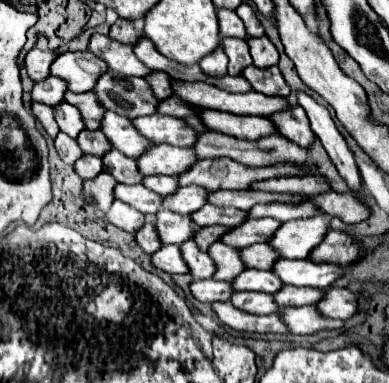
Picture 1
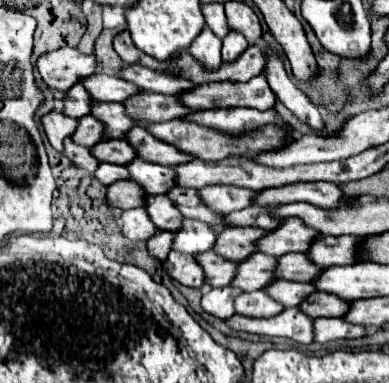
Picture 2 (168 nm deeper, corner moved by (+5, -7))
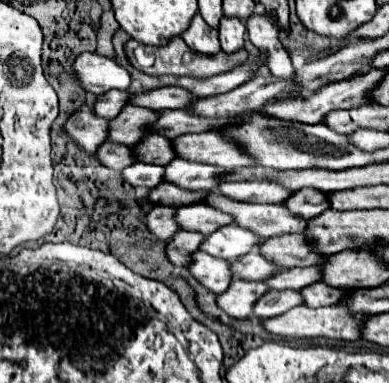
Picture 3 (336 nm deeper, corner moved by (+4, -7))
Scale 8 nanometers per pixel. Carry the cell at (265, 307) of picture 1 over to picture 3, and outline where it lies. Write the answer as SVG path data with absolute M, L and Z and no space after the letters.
M272 289L256 301L254 313L262 319L268 319L268 317L282 315L282 313L286 313L292 307L298 307L298 305L304 305L304 299L298 291L292 291L292 289L276 291L276 289Z

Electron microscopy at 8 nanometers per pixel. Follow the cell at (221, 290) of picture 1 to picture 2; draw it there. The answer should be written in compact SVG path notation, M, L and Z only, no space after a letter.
M219 287L219 289L205 289L203 297L201 297L201 307L219 317L219 319L227 319L235 313L233 309L233 299L239 295L241 291L235 287Z

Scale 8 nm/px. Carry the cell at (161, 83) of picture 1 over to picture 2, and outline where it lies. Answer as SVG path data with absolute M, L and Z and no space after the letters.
M261 73L247 83L209 83L195 85L195 91L177 95L191 109L215 109L215 107L253 107L267 111L275 107L275 93L267 83L267 75Z

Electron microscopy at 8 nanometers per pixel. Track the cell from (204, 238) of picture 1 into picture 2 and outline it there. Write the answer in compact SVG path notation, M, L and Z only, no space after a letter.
M225 227L219 231L219 239L215 241L213 251L225 259L239 261L255 251L255 241L261 235L265 235L265 231L255 227Z

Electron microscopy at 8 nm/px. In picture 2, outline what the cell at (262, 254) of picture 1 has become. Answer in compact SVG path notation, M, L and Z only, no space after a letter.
M287 253L277 259L275 271L279 271L281 279L291 281L303 281L309 283L315 275L319 275L319 269L307 259L305 253Z

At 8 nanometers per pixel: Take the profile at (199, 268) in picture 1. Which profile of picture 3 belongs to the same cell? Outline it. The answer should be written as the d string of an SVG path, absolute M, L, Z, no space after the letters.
M252 251L232 263L234 277L240 277L246 281L264 281L264 279L280 273L280 269L282 267L274 265L270 259L260 255L260 251Z

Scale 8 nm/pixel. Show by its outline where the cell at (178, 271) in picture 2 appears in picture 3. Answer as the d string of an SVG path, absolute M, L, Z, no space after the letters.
M196 251L196 255L192 257L194 261L188 265L188 269L204 287L208 287L214 293L224 293L230 287L230 281L234 275L226 259L212 257L204 251Z

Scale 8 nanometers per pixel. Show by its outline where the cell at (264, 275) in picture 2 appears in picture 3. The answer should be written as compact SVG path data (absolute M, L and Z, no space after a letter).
M320 267L284 269L284 271L280 271L278 275L274 275L272 279L266 279L266 281L272 289L296 289L296 291L300 291L300 289L312 285L312 283L322 281L322 269Z

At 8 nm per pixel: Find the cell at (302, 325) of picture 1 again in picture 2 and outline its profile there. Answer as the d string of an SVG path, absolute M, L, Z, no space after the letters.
M317 317L313 319L313 341L315 343L327 343L335 339L357 339L363 337L367 331L365 327L345 323L341 319L327 319L327 317Z

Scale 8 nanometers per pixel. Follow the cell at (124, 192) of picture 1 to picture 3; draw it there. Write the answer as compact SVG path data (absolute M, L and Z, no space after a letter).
M194 203L194 205L178 207L176 221L180 223L182 229L198 231L202 235L210 235L212 231L234 223L234 219L228 213L218 211L206 203Z

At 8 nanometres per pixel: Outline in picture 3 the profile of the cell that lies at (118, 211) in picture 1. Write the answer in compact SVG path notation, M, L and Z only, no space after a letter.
M156 205L148 215L146 215L146 225L152 231L152 235L156 235L156 239L160 241L168 241L172 239L172 235L176 231L180 231L180 225L174 219L176 207L168 207L168 205Z

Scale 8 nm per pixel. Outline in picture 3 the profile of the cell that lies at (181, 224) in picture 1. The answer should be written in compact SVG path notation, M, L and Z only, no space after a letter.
M230 225L230 227L220 227L216 233L208 235L200 249L216 257L236 261L238 257L250 253L254 247L260 247L260 241L264 243L260 235L238 225Z

